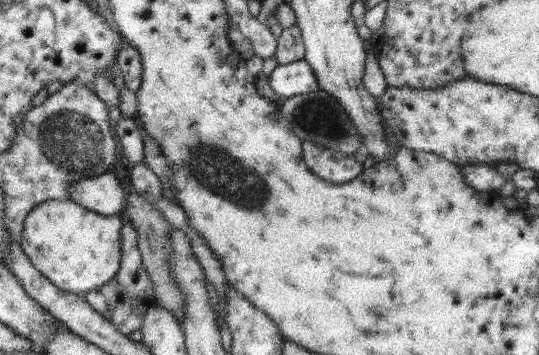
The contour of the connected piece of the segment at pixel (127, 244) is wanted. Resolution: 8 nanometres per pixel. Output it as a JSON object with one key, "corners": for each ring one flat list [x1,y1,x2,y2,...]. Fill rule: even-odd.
{"corners":[[130,223,122,225,120,231,121,259,120,268,109,283,84,294,85,301,102,317,109,320,118,332,130,335,140,331,144,324,146,311,157,304,153,293,153,284,147,270,143,267,141,252,137,247,137,232]]}

